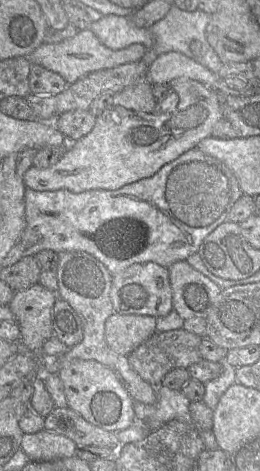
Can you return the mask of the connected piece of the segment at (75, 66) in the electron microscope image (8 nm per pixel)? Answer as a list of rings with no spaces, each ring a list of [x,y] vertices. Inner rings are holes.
[[[86,28],[58,43],[42,43],[27,58],[31,64],[41,65],[58,73],[69,85],[90,72],[142,60],[147,52],[148,49],[140,43],[133,43],[118,50],[110,49],[89,28]]]

